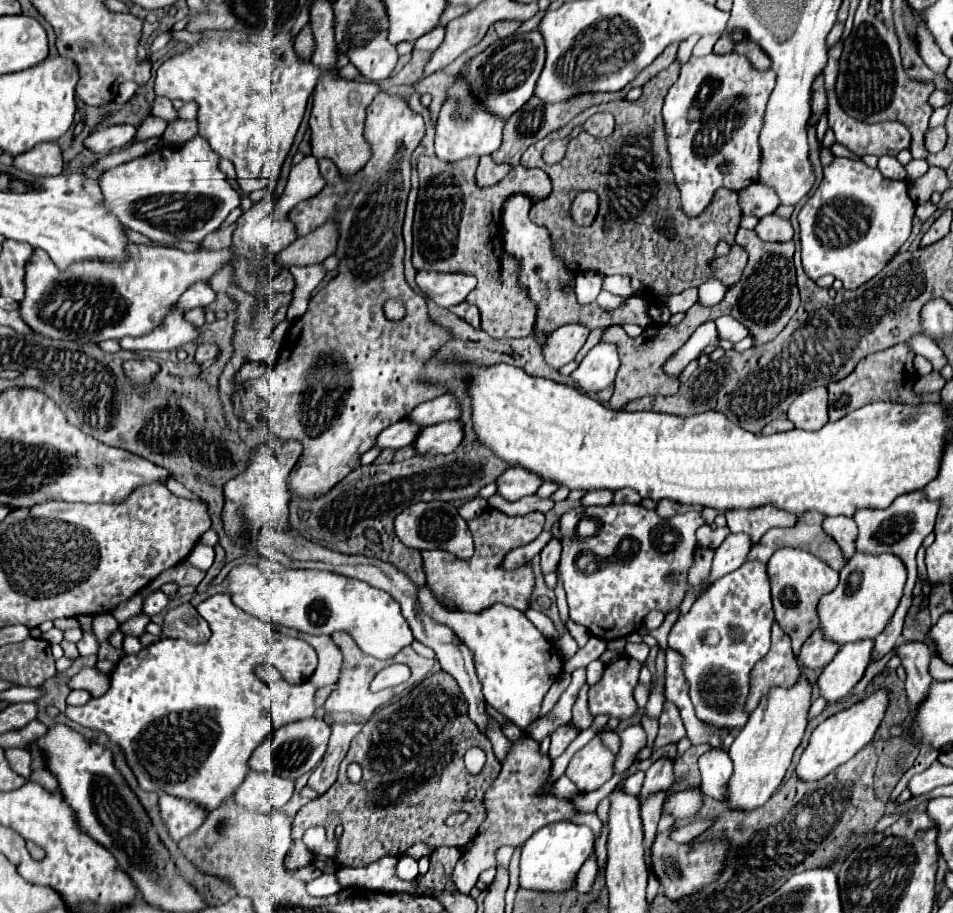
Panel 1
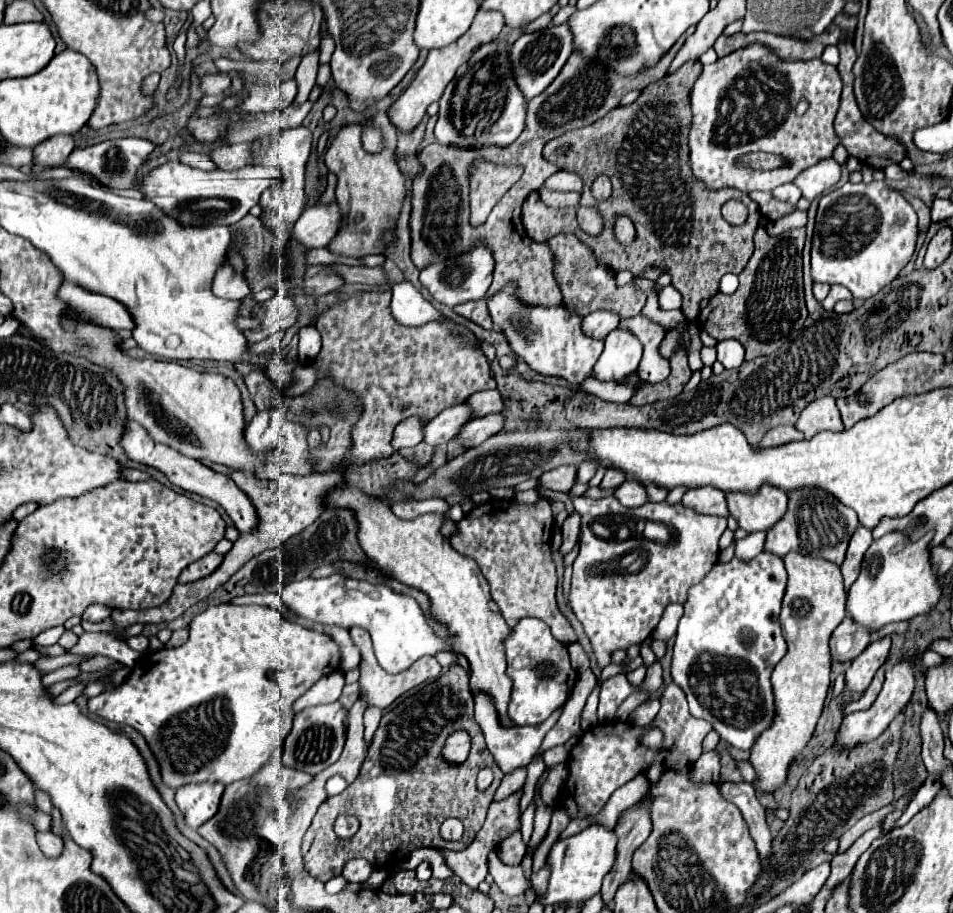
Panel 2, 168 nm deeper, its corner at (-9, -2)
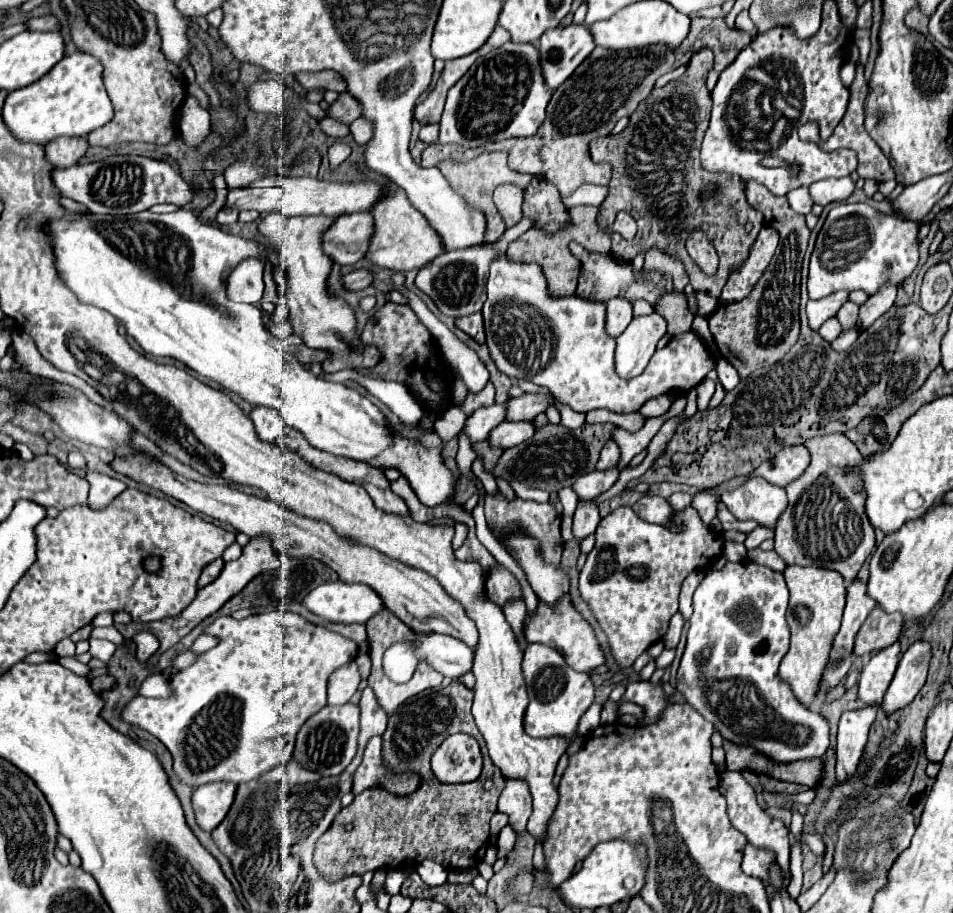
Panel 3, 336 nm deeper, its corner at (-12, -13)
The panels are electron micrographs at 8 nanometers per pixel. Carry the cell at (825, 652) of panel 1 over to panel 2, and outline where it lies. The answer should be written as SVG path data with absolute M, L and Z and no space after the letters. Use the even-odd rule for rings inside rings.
M845 617L843 623L833 631L831 635L831 655L835 661L853 661L857 655L861 655L865 651L865 647L869 645L869 631L865 631L865 627L857 627L857 623L853 623L853 619Z

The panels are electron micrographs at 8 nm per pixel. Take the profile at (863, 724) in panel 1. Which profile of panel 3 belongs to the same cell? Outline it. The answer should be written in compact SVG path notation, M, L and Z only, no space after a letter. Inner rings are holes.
M914 642L902 656L892 684L882 700L884 714L892 714L908 706L926 682L930 662L928 642Z

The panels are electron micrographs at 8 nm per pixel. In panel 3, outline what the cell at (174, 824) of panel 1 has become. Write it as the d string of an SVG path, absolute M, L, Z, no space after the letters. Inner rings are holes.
M216 782L196 788L192 794L196 824L204 832L212 832L230 810L234 794L236 794L236 786L232 786L230 782Z

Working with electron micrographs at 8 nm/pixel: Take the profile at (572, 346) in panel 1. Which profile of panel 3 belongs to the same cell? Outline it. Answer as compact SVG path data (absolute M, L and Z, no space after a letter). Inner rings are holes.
M616 298L606 304L606 334L616 338L632 322L632 304L624 298Z

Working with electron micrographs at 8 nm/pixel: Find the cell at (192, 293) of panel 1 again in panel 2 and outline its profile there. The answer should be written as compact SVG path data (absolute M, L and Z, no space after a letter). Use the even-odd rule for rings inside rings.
M225 265L215 275L213 293L225 299L243 299L251 293L251 289L243 273L237 273L231 265Z

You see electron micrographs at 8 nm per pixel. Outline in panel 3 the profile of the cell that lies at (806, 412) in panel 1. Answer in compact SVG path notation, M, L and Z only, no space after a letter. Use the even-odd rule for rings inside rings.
M840 432L828 436L814 436L804 442L810 450L810 464L800 478L786 486L788 508L774 528L774 550L786 564L816 566L816 536L818 536L818 568L836 570L846 582L856 578L864 560L876 546L874 528L864 514L864 498L852 490L850 482L840 474L844 464L860 464L862 454Z

